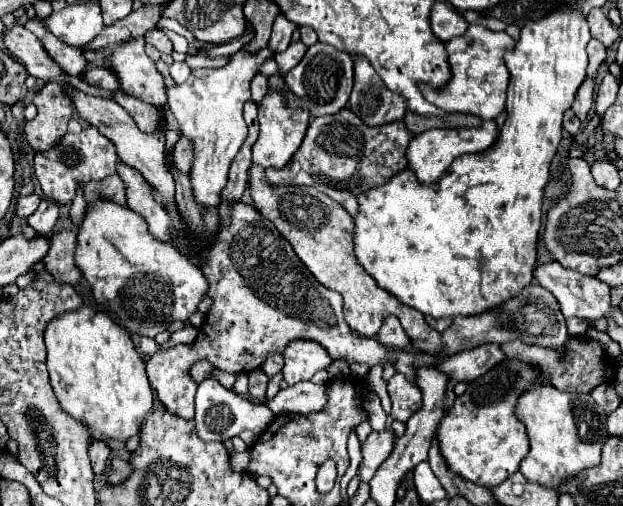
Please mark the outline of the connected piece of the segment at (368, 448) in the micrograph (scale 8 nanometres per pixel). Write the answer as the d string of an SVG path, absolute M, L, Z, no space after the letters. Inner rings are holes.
M390 430L384 432L372 432L364 442L362 442L362 462L358 466L358 476L362 482L370 482L384 458L394 448L394 434Z

